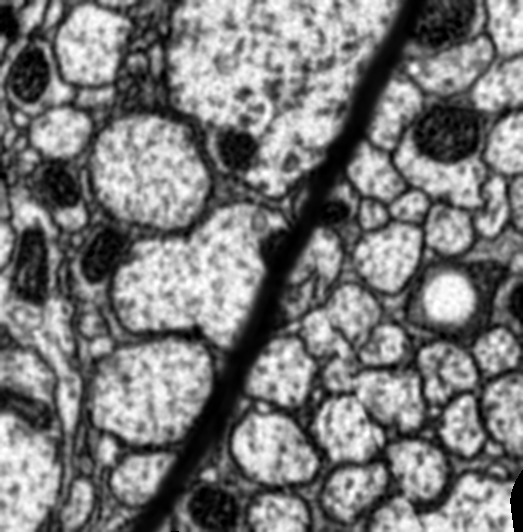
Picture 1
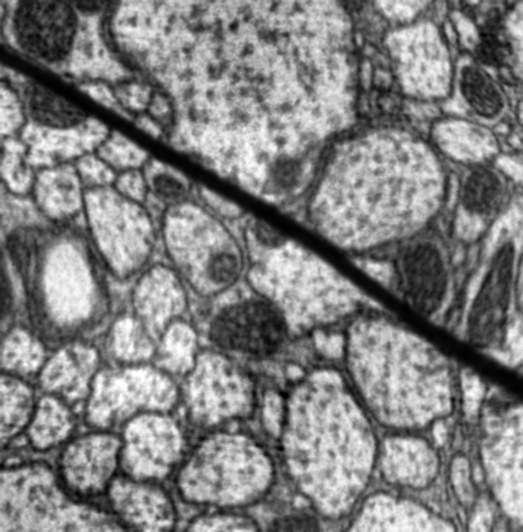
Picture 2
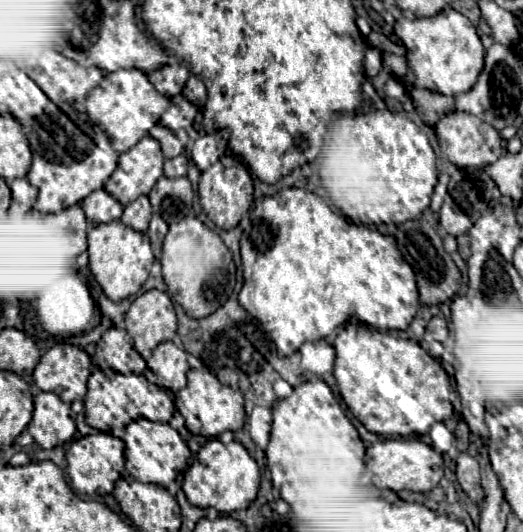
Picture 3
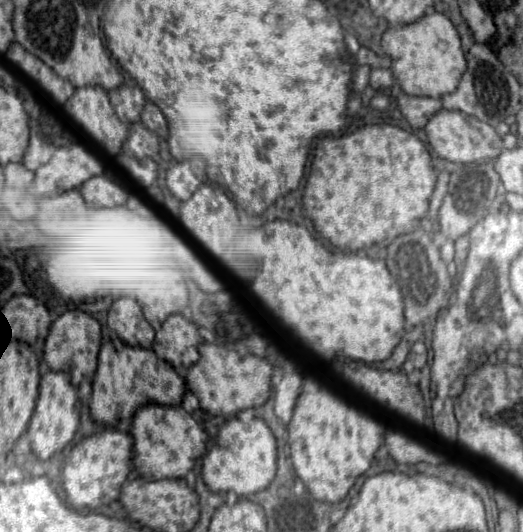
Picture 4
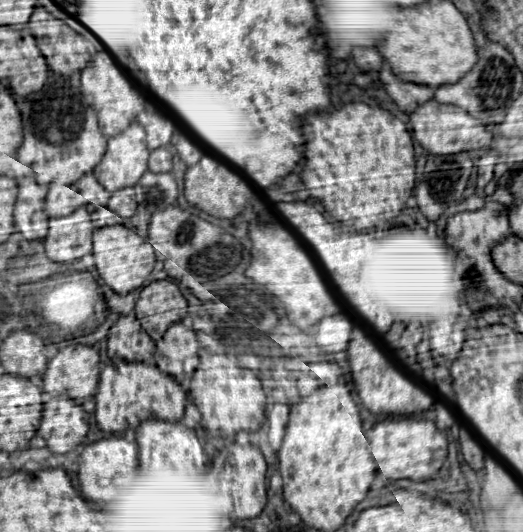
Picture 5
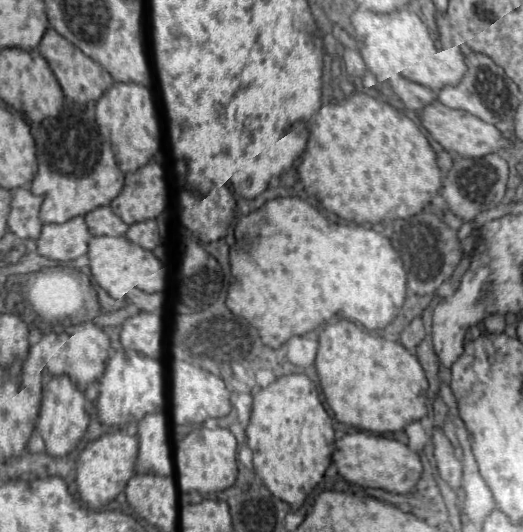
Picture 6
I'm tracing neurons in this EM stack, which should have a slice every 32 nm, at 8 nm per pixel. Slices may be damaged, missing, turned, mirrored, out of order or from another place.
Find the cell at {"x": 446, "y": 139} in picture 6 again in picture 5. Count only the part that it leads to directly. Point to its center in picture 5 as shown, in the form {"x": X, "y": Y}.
{"x": 444, "y": 131}

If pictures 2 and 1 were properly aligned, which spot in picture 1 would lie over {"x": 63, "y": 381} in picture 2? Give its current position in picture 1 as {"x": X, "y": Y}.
{"x": 453, "y": 379}

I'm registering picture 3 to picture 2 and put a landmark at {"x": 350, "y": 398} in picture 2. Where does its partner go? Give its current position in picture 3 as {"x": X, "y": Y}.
{"x": 337, "y": 408}

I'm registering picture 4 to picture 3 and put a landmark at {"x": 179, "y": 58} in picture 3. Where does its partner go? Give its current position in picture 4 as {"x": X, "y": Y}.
{"x": 133, "y": 80}

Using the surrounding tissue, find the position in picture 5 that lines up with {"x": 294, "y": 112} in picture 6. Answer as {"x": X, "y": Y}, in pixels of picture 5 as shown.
{"x": 299, "y": 105}

